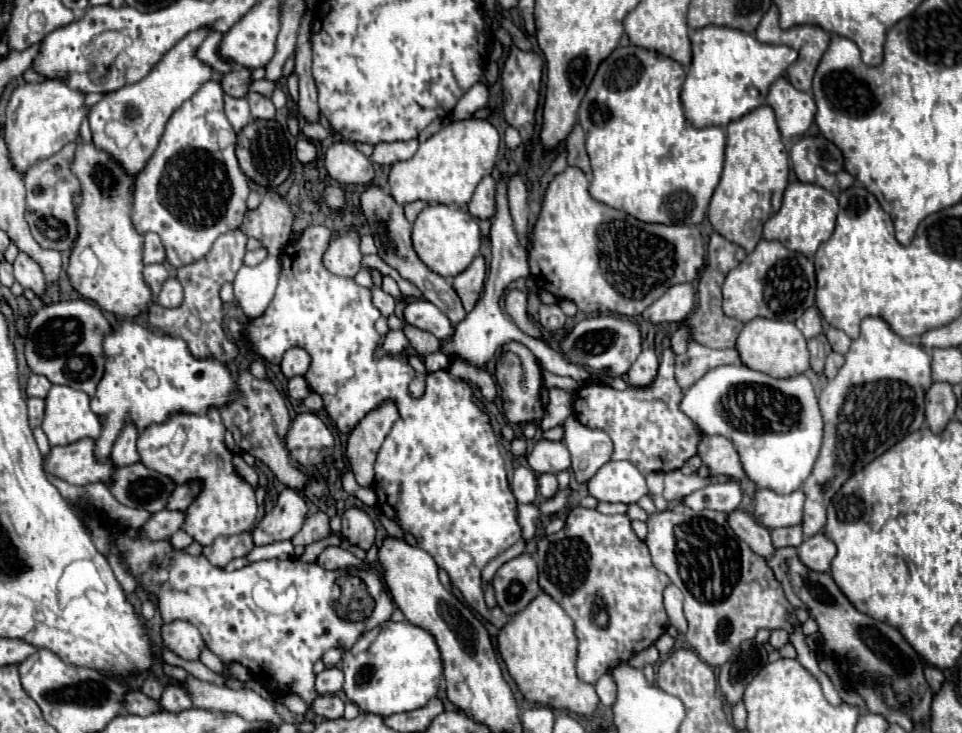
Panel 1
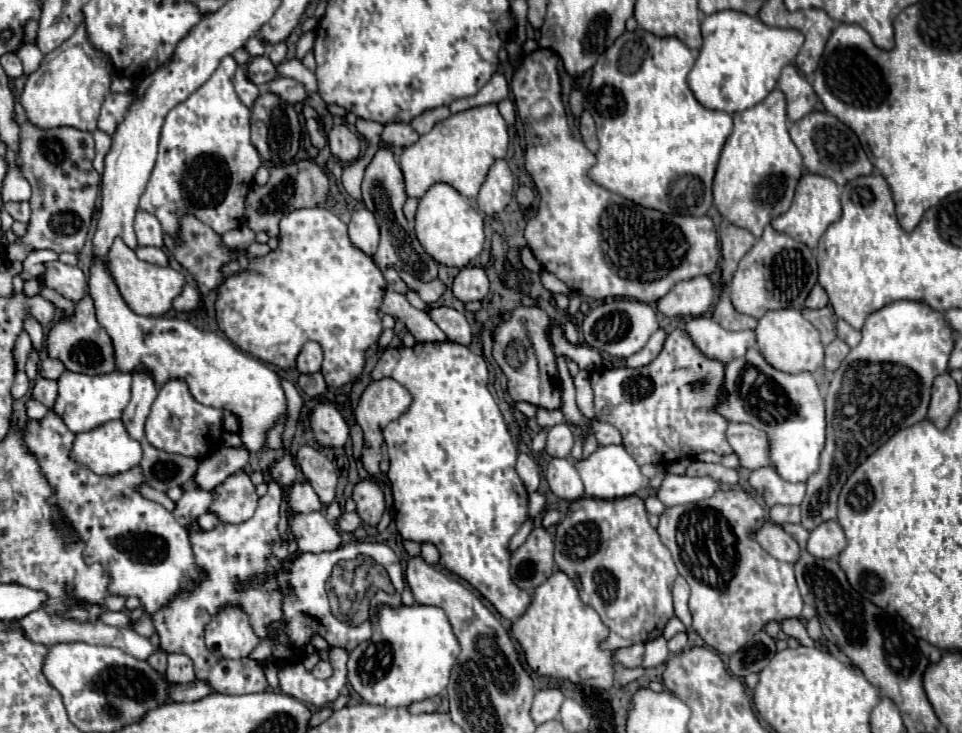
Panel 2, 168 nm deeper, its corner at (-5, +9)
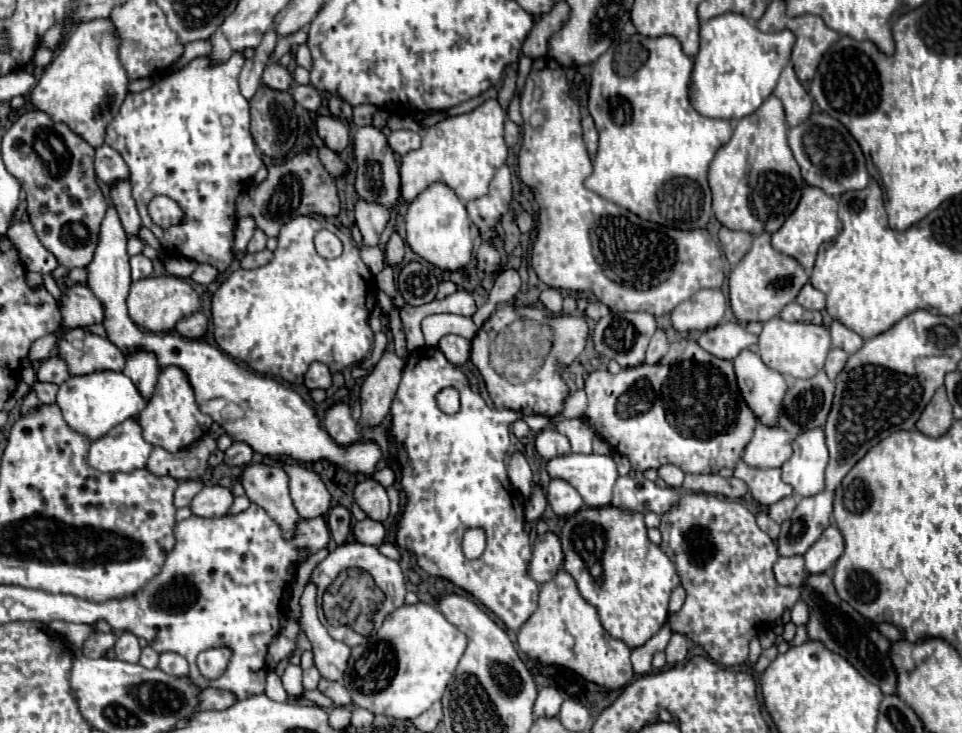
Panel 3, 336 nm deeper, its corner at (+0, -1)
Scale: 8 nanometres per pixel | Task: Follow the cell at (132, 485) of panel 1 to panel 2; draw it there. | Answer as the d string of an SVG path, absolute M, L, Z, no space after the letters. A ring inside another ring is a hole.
M143 440L141 446L143 446L143 462L139 462L139 468L143 470L147 486L159 492L167 492L171 486L183 486L193 478L199 464L195 458L167 454L163 450L153 448L147 440Z

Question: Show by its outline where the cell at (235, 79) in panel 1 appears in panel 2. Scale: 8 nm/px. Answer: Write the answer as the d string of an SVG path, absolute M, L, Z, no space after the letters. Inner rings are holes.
M255 56L247 64L247 78L251 78L251 82L261 86L261 84L269 84L271 80L275 80L277 72L267 56Z

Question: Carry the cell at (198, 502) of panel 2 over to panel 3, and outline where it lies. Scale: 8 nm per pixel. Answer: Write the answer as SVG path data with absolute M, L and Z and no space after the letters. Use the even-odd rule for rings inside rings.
M206 486L200 494L194 496L190 508L192 514L204 516L204 518L214 518L214 516L224 516L234 502L234 494L224 488L224 486Z

